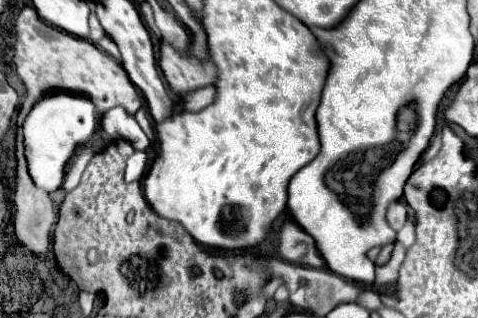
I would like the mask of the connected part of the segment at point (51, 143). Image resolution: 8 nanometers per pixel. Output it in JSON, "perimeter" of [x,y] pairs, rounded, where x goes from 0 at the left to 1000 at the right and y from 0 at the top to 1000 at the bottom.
{"perimeter":[[[126,286],[84,311],[46,387],[50,487],[59,506],[59,550],[67,557],[71,582],[100,607],[117,601],[134,569],[134,525],[142,500],[155,487],[159,462],[167,462],[197,425],[197,412],[201,349],[197,324],[184,305]]]}

